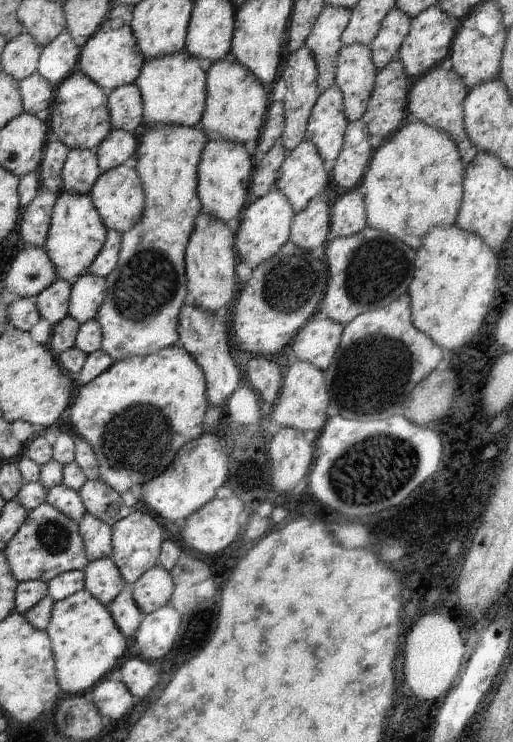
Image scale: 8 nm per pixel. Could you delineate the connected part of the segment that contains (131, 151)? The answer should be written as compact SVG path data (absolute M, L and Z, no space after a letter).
M113 129L96 152L103 172L125 164L131 156L136 156L138 144L139 134Z

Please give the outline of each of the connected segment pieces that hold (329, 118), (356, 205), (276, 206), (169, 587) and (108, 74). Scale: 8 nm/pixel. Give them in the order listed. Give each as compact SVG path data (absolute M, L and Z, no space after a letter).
M335 84L320 93L320 100L312 111L307 140L313 141L320 155L332 165L344 149L344 138L350 123L344 113L344 94L339 86Z
M357 187L343 194L333 203L332 232L329 242L339 237L350 237L368 226L368 206L364 192Z
M273 188L272 192L263 198L257 199L249 205L237 231L237 254L241 255L242 262L246 262L252 270L276 256L292 238L292 226L296 212L286 194Z
M158 564L148 570L131 587L136 603L146 614L171 604L176 582L173 580L172 574L165 570L165 567Z
M115 3L104 25L81 48L78 70L89 75L108 93L119 87L135 84L147 61L133 32L133 21L134 6Z

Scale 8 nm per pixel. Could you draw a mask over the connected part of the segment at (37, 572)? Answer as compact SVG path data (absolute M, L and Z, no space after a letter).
M48 502L28 511L28 521L4 550L19 582L16 612L27 614L50 595L48 582L67 571L84 570L90 560L79 523Z

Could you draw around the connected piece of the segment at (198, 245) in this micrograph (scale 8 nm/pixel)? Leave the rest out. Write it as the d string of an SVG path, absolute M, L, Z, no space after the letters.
M202 210L196 218L196 229L190 238L186 253L186 273L191 302L204 311L213 311L219 315L230 310L229 304L235 299L235 286L238 286L235 268L235 231L224 220L208 216Z

